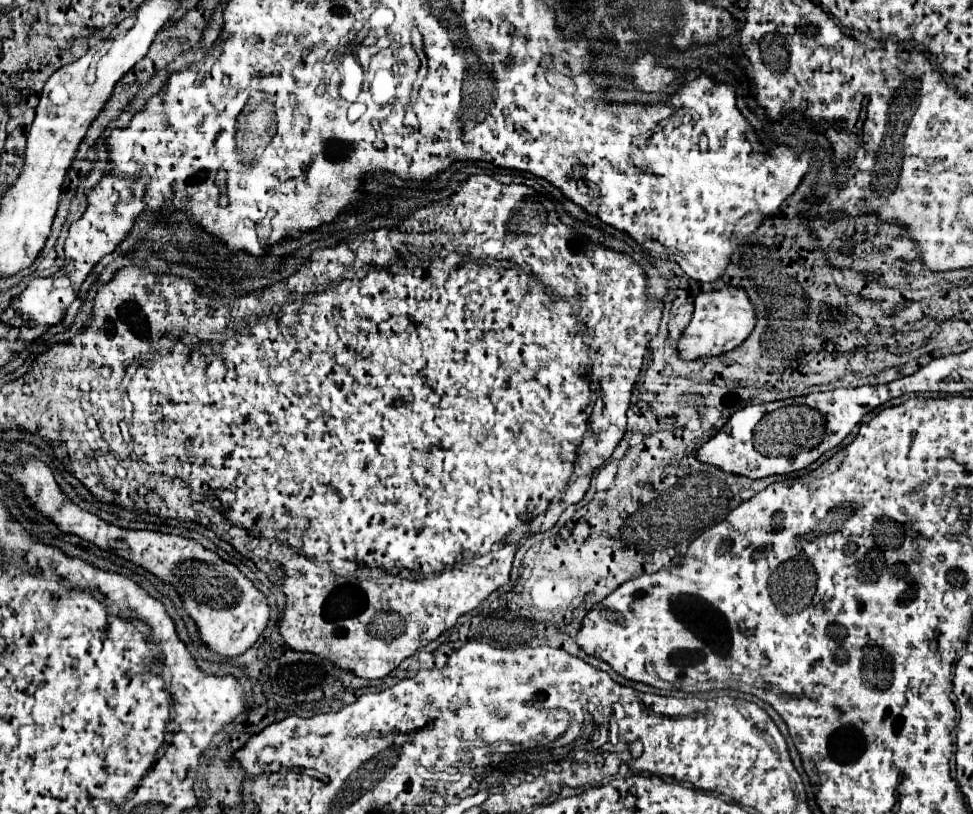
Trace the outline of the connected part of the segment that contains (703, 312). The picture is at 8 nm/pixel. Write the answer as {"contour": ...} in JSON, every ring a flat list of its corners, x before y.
{"contour":[[730,287,724,291,700,293,694,301,694,315,680,339,680,355,684,359,696,359,704,355,720,355,742,345,756,327,756,307,752,305,744,287]]}

